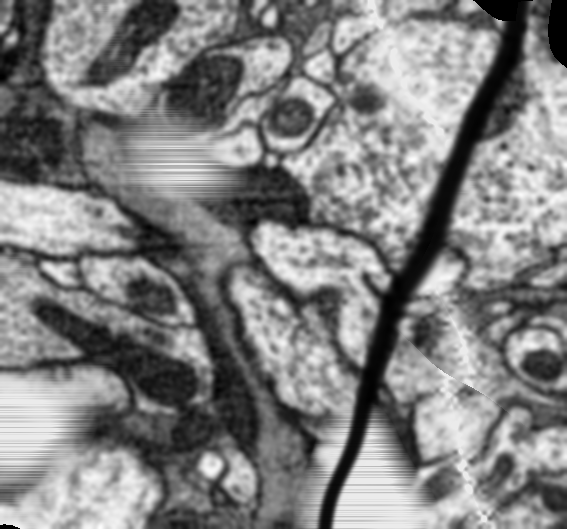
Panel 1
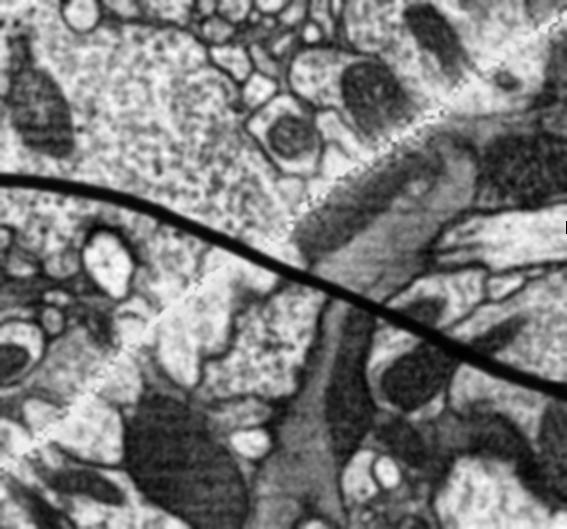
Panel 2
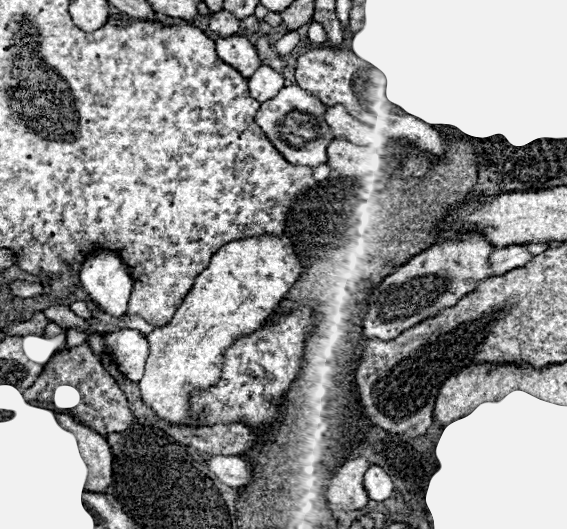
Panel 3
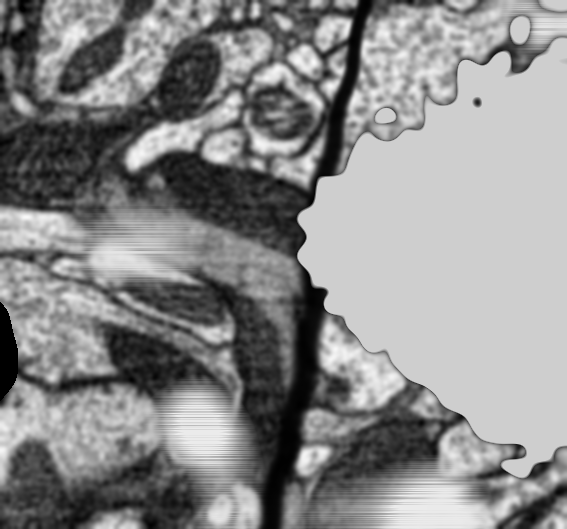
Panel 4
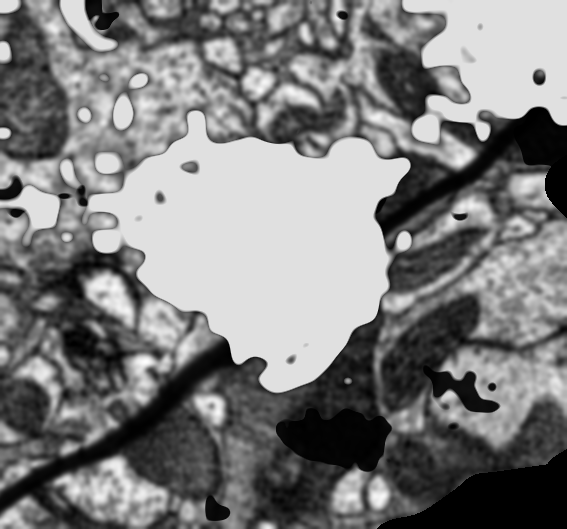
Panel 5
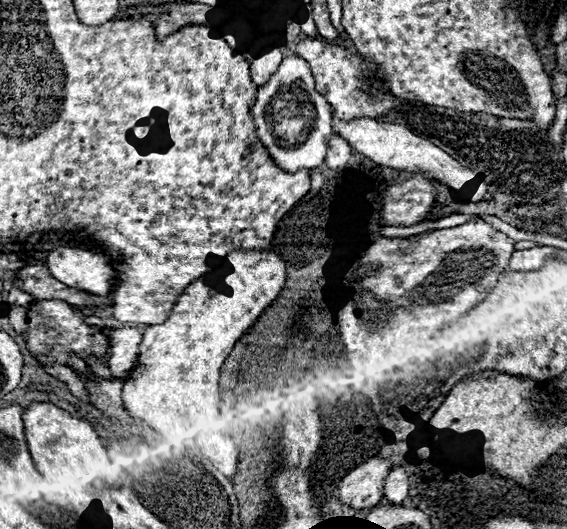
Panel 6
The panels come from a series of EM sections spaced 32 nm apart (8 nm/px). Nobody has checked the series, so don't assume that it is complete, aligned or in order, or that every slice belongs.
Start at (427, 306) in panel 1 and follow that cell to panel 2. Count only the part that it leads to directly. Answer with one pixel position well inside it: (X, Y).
(139, 306)

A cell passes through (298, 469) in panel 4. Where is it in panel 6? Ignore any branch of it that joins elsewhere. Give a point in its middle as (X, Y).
(223, 453)

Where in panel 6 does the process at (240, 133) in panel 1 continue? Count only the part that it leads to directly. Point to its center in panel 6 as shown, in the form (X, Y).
(338, 155)

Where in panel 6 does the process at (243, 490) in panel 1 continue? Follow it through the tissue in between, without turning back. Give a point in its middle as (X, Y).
(362, 487)

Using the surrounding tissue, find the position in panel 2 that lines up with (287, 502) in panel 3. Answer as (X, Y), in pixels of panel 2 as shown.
(300, 469)

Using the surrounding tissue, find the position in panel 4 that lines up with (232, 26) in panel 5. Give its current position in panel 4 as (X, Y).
(324, 5)

